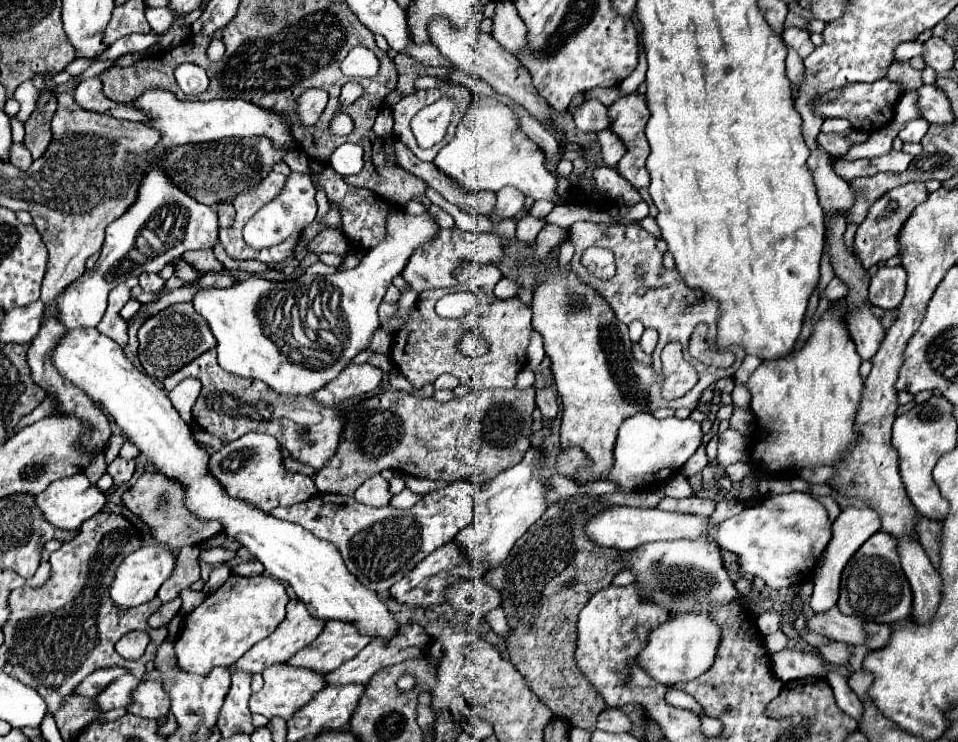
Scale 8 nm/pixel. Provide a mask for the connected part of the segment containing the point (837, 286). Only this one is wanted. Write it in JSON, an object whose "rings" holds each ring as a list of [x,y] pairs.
{"rings":[[[833,277],[833,281],[823,291],[823,297],[827,297],[829,301],[837,301],[837,299],[841,299],[845,295],[847,295],[847,287],[843,285],[843,281],[839,277]]]}

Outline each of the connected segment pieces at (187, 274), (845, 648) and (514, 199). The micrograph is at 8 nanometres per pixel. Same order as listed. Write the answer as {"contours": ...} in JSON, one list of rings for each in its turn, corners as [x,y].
{"contours":[[[[177,259],[175,261],[177,263],[177,273],[179,273],[179,277],[185,281],[185,283],[193,283],[197,277],[199,277],[199,273],[195,273],[195,269],[191,267],[191,265],[187,265],[183,259]]],[[[833,641],[828,645],[819,647],[817,651],[821,651],[823,659],[829,659],[831,665],[847,665],[853,653],[853,647],[841,642]]],[[[503,187],[495,195],[497,195],[497,203],[495,203],[493,215],[489,215],[489,219],[493,223],[499,223],[503,219],[513,219],[523,209],[525,195],[521,191],[517,191],[515,187]]]]}

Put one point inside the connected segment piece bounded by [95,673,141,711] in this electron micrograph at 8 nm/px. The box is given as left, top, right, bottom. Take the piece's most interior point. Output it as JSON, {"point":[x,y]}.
{"point":[118,694]}

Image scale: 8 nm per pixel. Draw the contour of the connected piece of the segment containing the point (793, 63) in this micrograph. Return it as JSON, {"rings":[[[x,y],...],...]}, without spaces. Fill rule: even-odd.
{"rings":[[[789,49],[789,55],[787,55],[787,77],[791,79],[791,83],[793,83],[797,89],[801,87],[803,73],[805,73],[803,59],[801,59],[793,49]]]}

